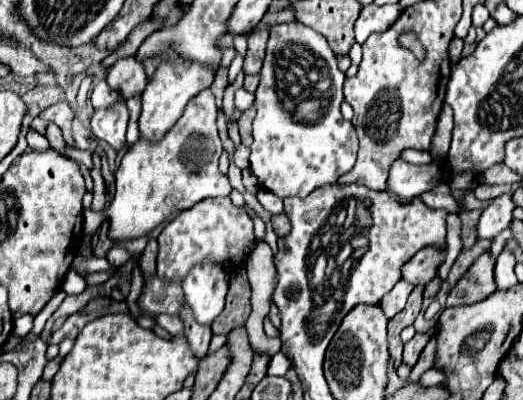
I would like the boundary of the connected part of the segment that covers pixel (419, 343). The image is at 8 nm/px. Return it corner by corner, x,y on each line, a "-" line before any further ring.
433,330
425,332
425,334
415,334
407,344
405,344
405,352
403,352
403,362
409,366
415,366
419,354
423,352
423,348
427,346
429,338
433,336

